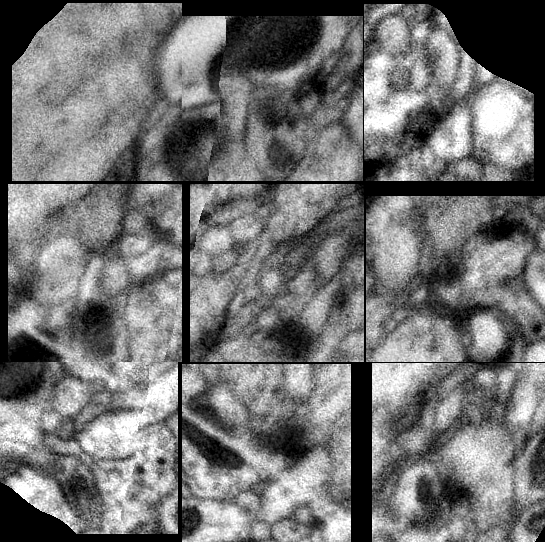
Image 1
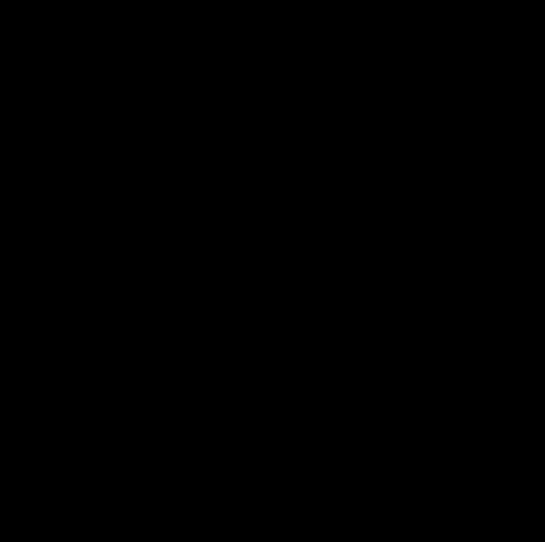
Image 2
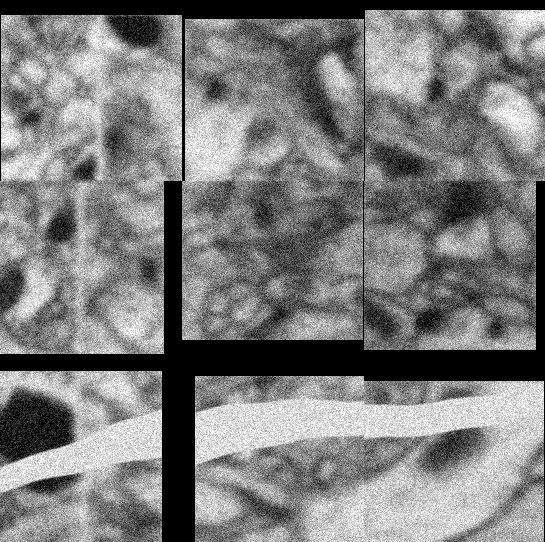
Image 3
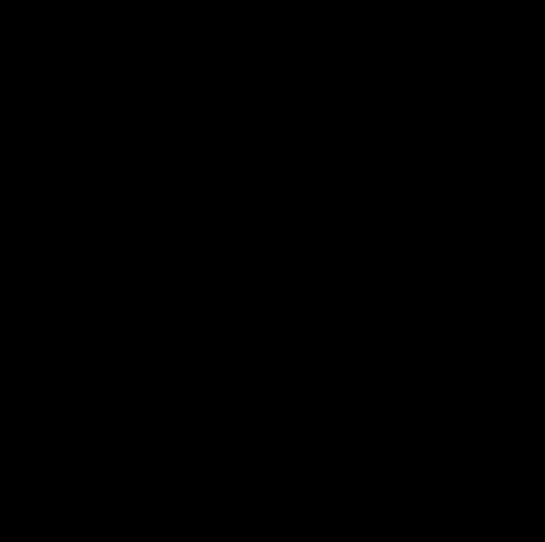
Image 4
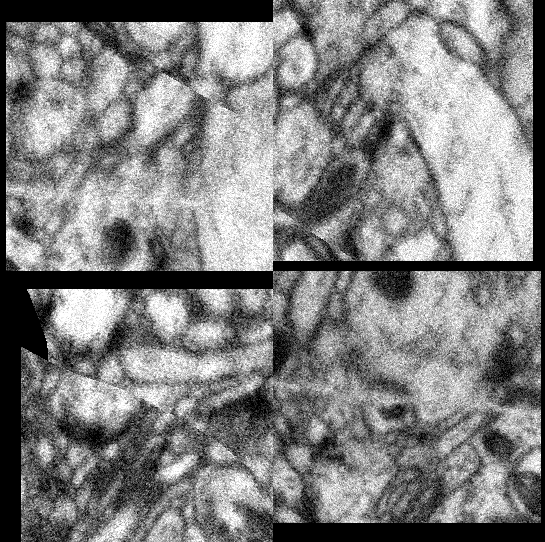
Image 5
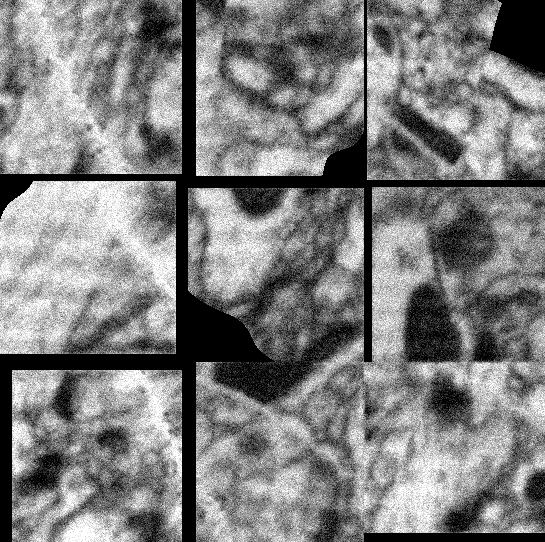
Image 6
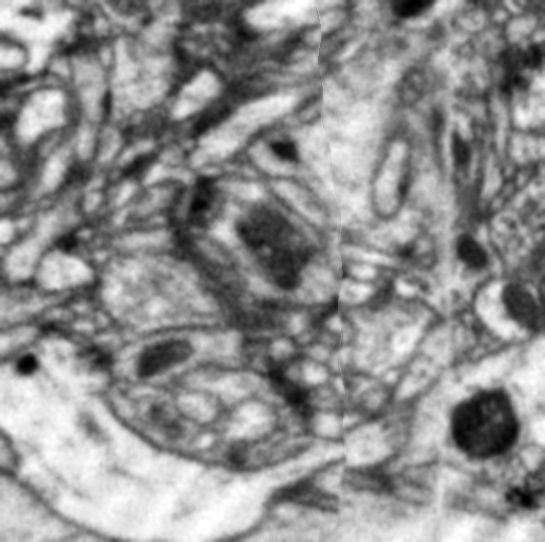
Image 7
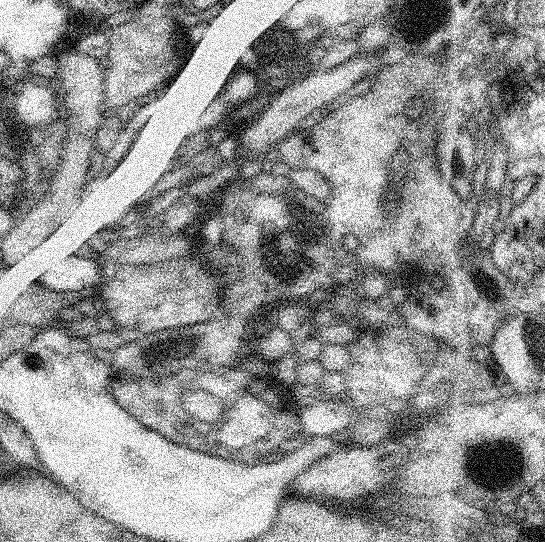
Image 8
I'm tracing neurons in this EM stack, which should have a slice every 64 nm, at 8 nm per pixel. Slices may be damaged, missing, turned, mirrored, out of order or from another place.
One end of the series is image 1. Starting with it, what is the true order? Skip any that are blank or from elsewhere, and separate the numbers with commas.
1, 6, 3, 7, 8, 5

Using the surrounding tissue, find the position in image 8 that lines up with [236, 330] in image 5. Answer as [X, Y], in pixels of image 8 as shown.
[44, 160]

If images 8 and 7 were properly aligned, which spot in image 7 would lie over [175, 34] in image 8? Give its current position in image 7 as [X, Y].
[171, 56]

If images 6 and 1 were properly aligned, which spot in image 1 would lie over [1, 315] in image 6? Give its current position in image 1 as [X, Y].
[62, 109]

